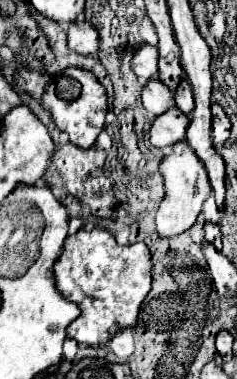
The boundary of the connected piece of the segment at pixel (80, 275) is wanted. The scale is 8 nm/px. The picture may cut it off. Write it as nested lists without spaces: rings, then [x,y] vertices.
[[[79,229],[65,239],[65,251],[55,263],[57,289],[77,303],[81,315],[67,327],[67,337],[85,345],[103,345],[119,329],[137,323],[139,307],[151,289],[151,253],[145,243],[119,247],[105,229]]]

